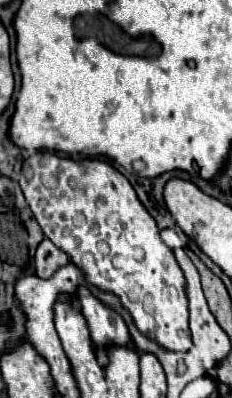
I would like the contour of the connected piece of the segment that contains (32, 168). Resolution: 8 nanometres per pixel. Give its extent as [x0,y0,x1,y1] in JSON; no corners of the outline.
[21,151,189,351]

